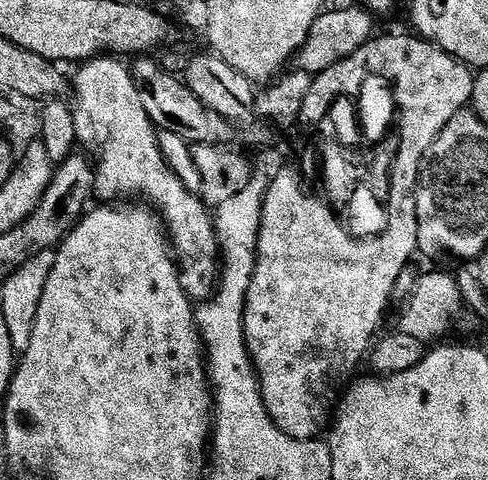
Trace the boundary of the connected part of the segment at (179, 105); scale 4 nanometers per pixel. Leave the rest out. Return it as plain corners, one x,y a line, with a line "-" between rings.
137,58
132,61
131,71
135,90
139,90
139,99
143,102
143,110
147,110
147,118
151,118
153,127
163,132
179,134
190,145
195,144
219,144
228,145
231,125
223,119
215,110
211,110
188,86
184,79
178,78
174,73
164,72
156,59

